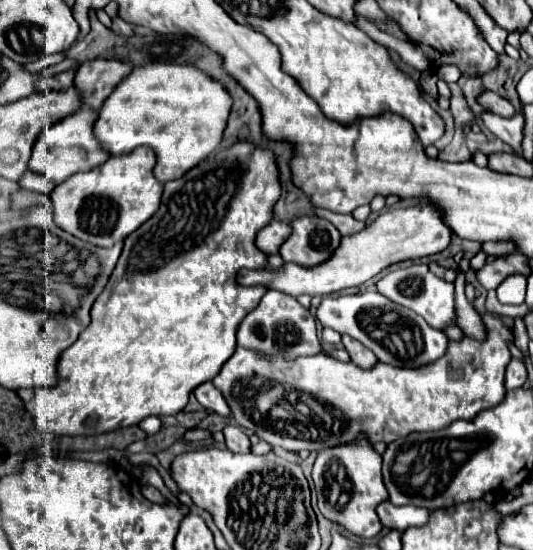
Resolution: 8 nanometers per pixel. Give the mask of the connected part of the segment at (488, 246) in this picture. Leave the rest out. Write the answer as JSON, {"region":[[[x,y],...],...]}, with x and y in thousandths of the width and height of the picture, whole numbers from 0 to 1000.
{"region":[[[919,438],[919,442],[908,442],[904,449],[912,460],[927,464],[927,467],[946,467],[946,464],[957,464],[957,460],[968,460],[968,445],[961,445],[957,438],[949,442],[934,442],[934,438]]]}

